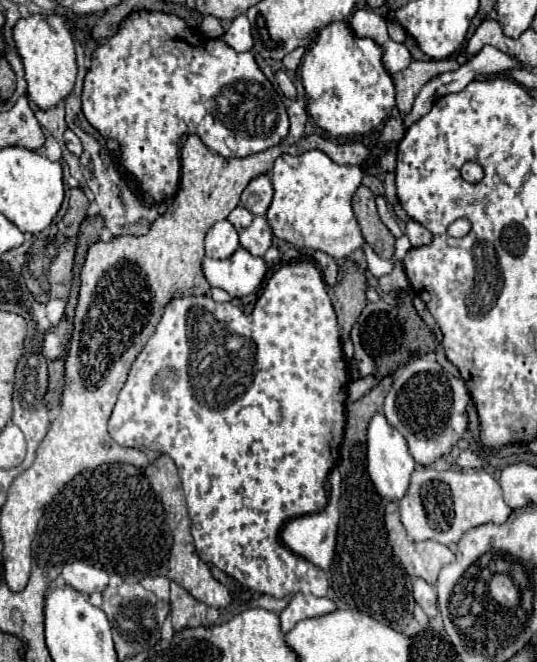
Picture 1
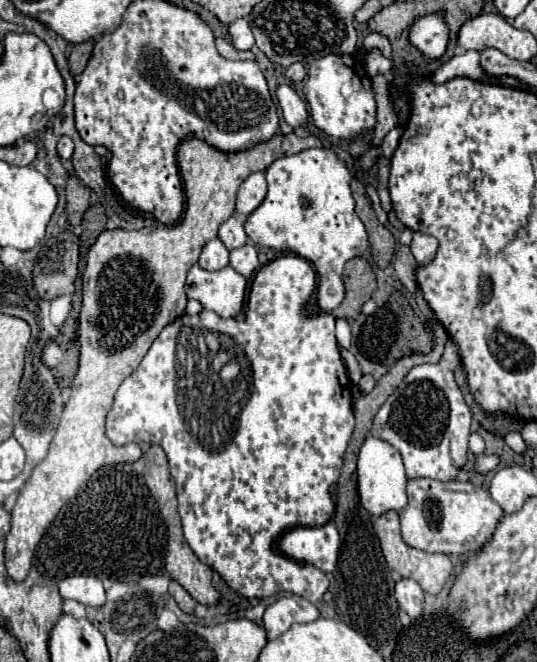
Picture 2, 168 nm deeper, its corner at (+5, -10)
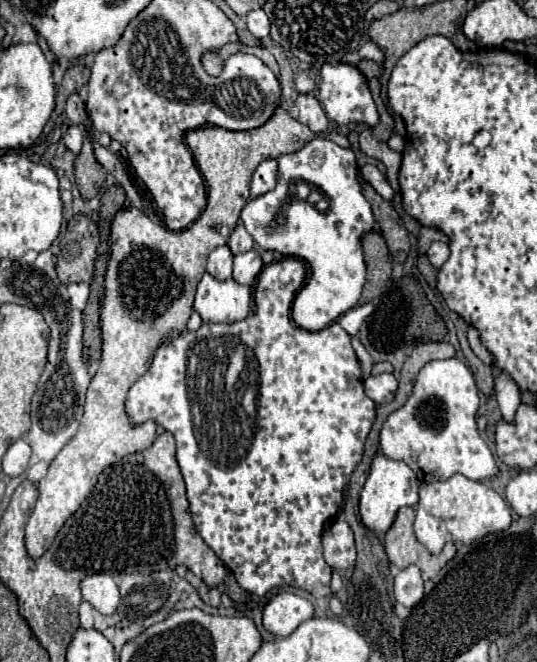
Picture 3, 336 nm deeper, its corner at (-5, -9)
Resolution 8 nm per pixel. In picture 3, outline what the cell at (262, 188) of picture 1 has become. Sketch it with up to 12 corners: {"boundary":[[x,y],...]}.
{"boundary":[[264,160],[250,182],[250,198],[276,186],[276,160]]}

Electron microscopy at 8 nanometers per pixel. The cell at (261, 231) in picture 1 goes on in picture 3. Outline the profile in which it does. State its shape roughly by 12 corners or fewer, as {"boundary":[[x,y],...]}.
{"boundary":[[258,250],[234,256],[232,278],[240,284],[254,284],[262,270]]}

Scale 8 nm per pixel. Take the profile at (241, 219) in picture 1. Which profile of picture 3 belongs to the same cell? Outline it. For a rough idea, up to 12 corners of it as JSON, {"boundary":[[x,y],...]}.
{"boundary":[[242,222],[230,234],[228,246],[232,254],[248,252],[254,240]]}

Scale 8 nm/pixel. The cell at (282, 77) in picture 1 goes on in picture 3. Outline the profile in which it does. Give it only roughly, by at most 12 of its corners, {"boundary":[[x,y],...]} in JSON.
{"boundary":[[298,94],[294,100],[298,120],[320,134],[328,118],[312,94]]}

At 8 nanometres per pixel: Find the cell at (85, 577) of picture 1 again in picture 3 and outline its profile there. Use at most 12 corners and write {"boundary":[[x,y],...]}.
{"boundary":[[108,574],[86,576],[82,598],[102,614],[120,604],[118,586]]}

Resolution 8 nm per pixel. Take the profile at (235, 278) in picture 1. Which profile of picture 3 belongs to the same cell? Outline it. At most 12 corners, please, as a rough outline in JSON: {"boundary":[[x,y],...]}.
{"boundary":[[206,272],[194,310],[204,322],[244,320],[250,286]]}

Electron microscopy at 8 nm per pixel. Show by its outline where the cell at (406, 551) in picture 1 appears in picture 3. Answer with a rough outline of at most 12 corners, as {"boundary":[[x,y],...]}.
{"boundary":[[400,508],[384,536],[396,568],[414,564],[432,580],[454,558],[446,544],[432,556],[412,532],[414,508]]}

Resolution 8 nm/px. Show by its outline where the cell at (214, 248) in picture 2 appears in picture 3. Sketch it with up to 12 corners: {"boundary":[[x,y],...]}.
{"boundary":[[218,246],[208,256],[208,272],[218,280],[232,278],[234,254]]}

